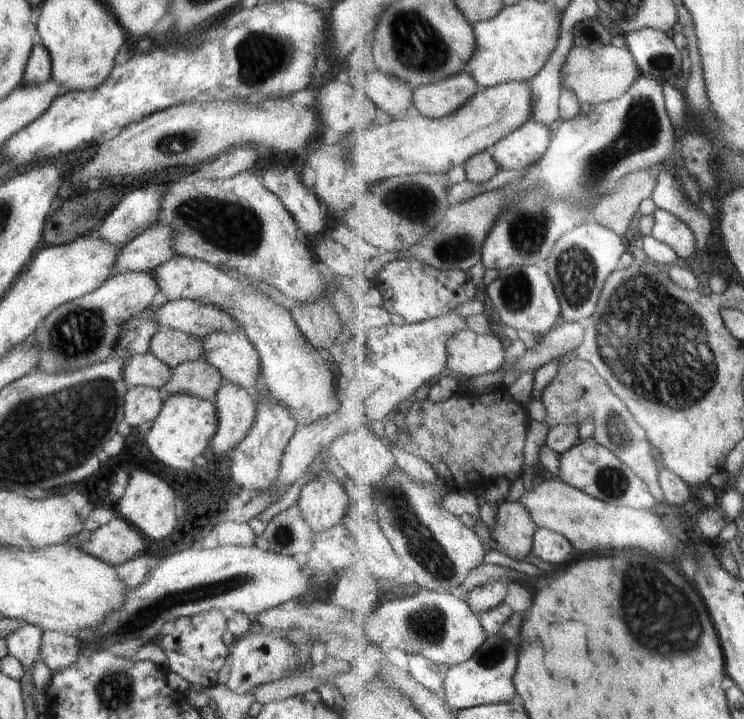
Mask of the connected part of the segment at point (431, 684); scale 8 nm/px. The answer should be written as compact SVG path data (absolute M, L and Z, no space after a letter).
M410 654L408 671L424 684L428 690L440 695L441 698L447 697L447 685L445 676L440 672L439 664L420 654Z

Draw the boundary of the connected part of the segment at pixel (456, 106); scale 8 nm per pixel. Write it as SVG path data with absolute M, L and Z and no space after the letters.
M466 70L442 82L415 89L415 107L424 116L446 118L462 110L474 96L480 94L481 89L473 73Z

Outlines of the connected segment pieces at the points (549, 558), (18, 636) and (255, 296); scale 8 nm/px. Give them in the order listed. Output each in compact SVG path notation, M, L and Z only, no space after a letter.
M539 528L535 536L533 554L537 558L560 566L574 554L574 544L563 534L548 528Z
M24 623L8 634L6 638L7 650L18 658L24 668L24 674L32 676L34 666L39 659L39 650L42 644L43 628L33 624Z
M174 255L172 260L153 271L158 290L169 301L190 299L200 304L212 304L228 312L252 342L260 358L263 387L286 408L288 414L300 427L308 426L324 416L334 414L340 408L337 398L337 375L329 357L321 354L306 342L292 320L291 312L276 304L250 282L232 278L227 269L212 266L207 262L186 256Z

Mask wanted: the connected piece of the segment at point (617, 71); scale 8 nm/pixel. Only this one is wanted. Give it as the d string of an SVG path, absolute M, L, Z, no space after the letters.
M575 44L562 68L562 88L576 96L580 104L604 104L622 98L638 82L642 69L628 46L606 45L596 50Z

